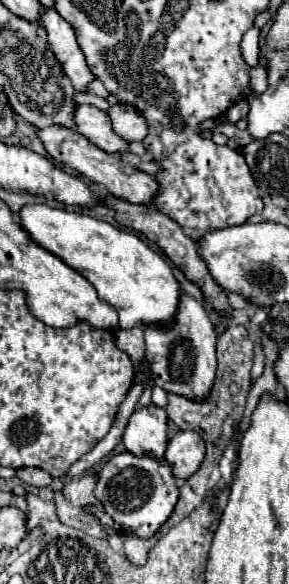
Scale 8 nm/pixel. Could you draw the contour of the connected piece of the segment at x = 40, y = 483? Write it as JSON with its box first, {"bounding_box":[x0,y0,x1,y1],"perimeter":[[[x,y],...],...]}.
{"bounding_box":[16,467,54,487],"perimeter":[[[22,467],[22,469],[18,469],[16,471],[16,479],[20,479],[26,485],[32,485],[32,487],[48,487],[54,481],[46,471],[36,469],[36,467]]]}

